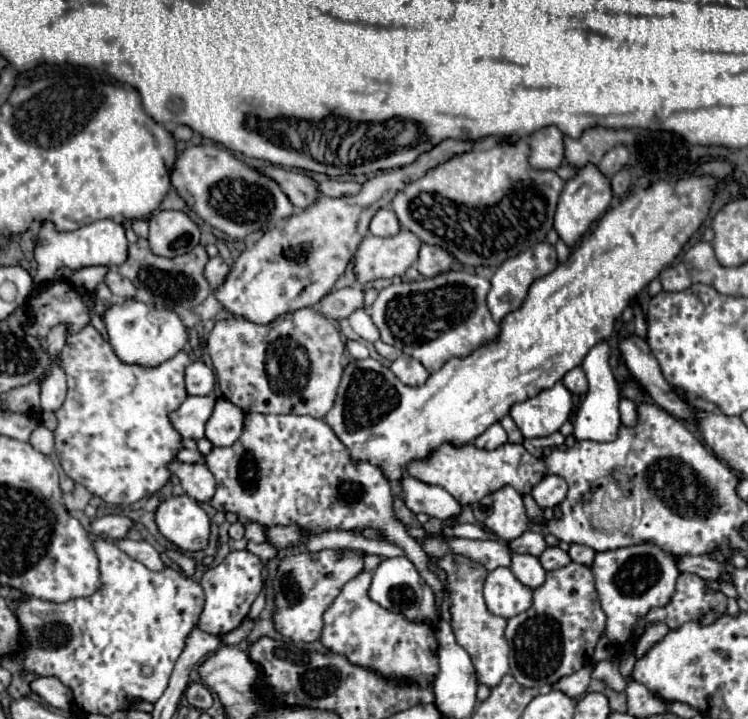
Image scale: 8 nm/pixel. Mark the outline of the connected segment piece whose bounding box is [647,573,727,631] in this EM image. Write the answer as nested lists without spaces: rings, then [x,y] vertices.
[[[681,573],[679,581],[675,583],[675,593],[671,597],[671,605],[665,605],[663,609],[651,609],[651,613],[647,613],[647,629],[655,623],[665,623],[671,631],[679,629],[681,625],[685,625],[689,621],[699,621],[701,625],[711,625],[723,613],[727,613],[727,597],[721,591],[711,591],[709,581],[699,575]]]

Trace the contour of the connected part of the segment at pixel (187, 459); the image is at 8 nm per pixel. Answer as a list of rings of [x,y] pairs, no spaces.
[[[183,449],[183,451],[177,455],[177,459],[183,461],[183,463],[203,463],[203,461],[205,461],[205,457],[203,457],[197,449],[195,449],[195,451]]]

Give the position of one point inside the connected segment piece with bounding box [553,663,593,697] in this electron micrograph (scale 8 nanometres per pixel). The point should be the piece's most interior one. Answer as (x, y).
(575, 685)

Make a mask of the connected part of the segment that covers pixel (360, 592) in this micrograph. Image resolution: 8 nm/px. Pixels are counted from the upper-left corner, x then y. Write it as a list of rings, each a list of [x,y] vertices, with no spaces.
[[[371,573],[353,577],[323,613],[323,645],[331,653],[347,657],[353,665],[370,668],[391,680],[406,679],[421,687],[433,683],[439,673],[435,629],[427,623],[411,623],[403,615],[389,613],[367,597]]]

